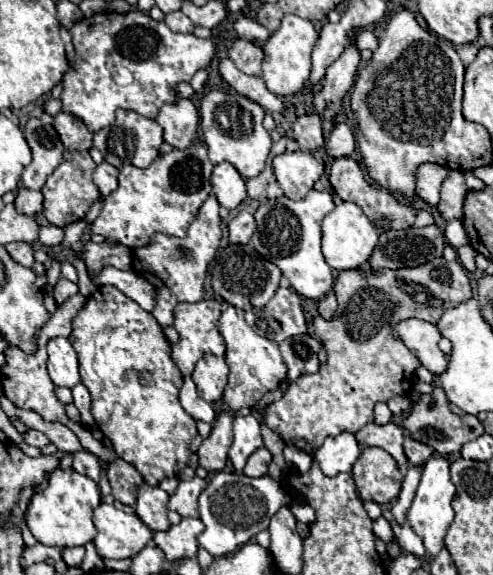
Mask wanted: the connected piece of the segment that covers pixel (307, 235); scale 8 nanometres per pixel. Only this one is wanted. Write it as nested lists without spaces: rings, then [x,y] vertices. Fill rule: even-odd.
[[[310,190],[302,200],[290,200],[280,196],[276,200],[266,200],[258,206],[256,218],[256,232],[252,236],[252,246],[258,254],[264,254],[272,264],[282,270],[282,276],[288,278],[290,288],[296,290],[304,298],[318,300],[322,298],[334,284],[332,268],[326,264],[322,250],[320,250],[320,226],[322,218],[334,210],[332,194],[326,190]]]

